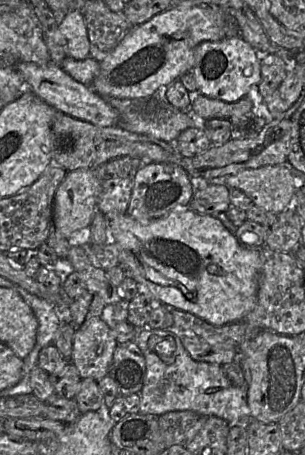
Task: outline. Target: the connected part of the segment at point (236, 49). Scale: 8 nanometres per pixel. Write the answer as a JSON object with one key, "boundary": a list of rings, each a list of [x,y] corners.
{"boundary":[[[241,35],[201,42],[195,49],[195,64],[192,69],[198,93],[226,103],[247,97],[250,88],[261,81],[259,54]]]}

